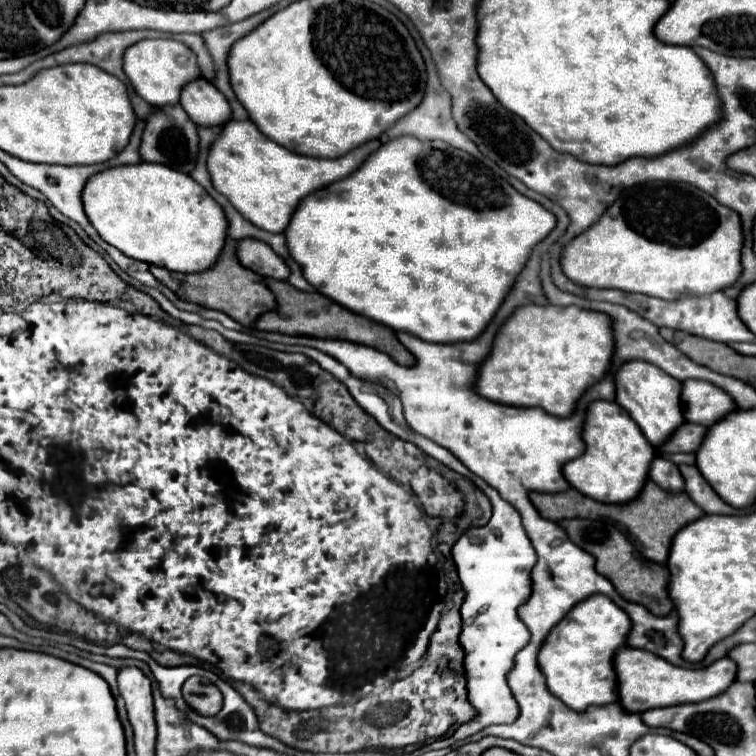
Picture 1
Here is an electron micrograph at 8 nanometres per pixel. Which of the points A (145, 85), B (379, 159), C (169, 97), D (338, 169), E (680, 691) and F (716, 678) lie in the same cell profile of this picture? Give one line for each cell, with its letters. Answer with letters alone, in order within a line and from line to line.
A C
B
D
E F

